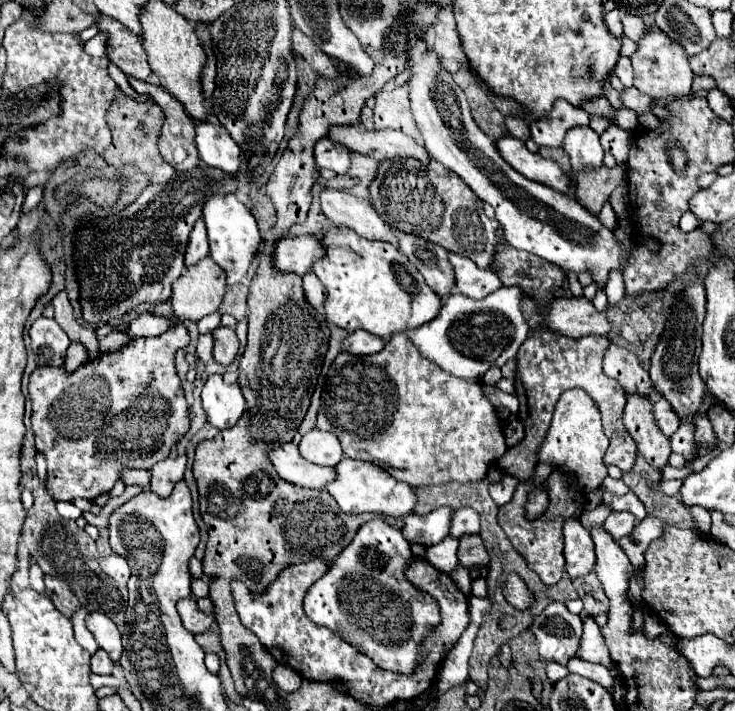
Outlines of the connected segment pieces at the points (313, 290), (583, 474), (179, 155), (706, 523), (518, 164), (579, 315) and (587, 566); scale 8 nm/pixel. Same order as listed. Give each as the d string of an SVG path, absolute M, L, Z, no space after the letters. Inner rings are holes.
M305 273L305 275L303 275L303 287L305 287L307 303L309 303L313 309L321 307L323 301L325 301L325 287L323 287L323 283L321 283L317 277L313 277L311 273Z
M583 389L565 391L555 407L551 427L539 449L539 463L533 475L533 483L541 485L555 467L563 467L567 479L581 487L585 493L595 491L603 479L608 476L607 467L603 465L603 453L607 450L609 439L603 433L601 415L593 399Z
M129 77L127 81L139 95L151 97L153 103L157 103L165 111L163 133L159 137L159 151L163 159L171 163L177 171L195 169L199 165L197 147L193 143L195 125L191 117L185 113L183 105L159 85L149 85L145 81L137 81Z
M699 505L689 507L689 511L697 519L697 531L704 535L709 534L712 522L710 512Z
M501 137L497 139L497 151L501 151L501 157L521 175L525 175L531 181L543 183L555 191L569 193L569 177L563 173L563 169L551 161L543 159L537 153L531 153L523 141L515 137Z
M525 297L523 299L523 315L529 327L549 327L567 337L583 337L583 335L599 335L609 337L609 319L605 313L599 313L593 303L585 297L559 297L551 303L549 317L541 317L537 305Z
M569 519L563 525L565 535L565 569L569 579L577 579L581 575L589 575L595 567L595 551L589 531L577 521Z

